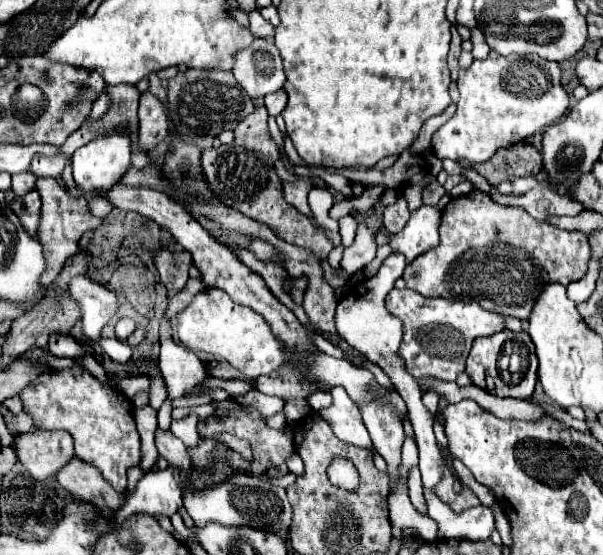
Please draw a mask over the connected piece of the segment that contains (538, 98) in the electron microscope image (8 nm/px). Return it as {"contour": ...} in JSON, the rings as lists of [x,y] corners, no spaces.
{"contour":[[[490,50],[486,60],[474,60],[474,64],[468,70],[462,70],[458,76],[458,110],[456,114],[434,132],[432,136],[432,152],[440,160],[468,160],[470,164],[486,162],[490,156],[494,156],[500,148],[506,148],[514,142],[522,142],[534,132],[542,130],[544,126],[550,126],[556,122],[564,110],[568,108],[568,94],[564,92],[560,84],[560,66],[556,62],[544,60],[540,56],[500,56],[498,52]]]}

